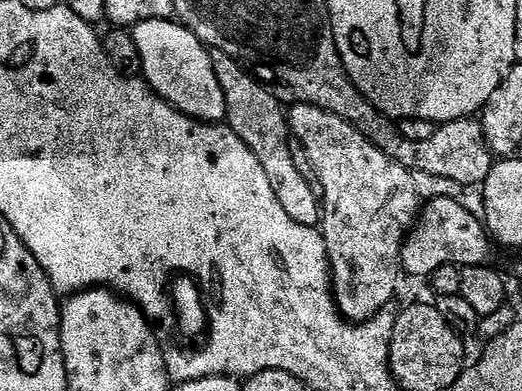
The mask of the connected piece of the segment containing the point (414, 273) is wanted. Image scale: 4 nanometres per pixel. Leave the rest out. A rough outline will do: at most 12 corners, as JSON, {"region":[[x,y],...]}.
{"region":[[459,199],[422,206],[399,256],[430,278],[484,264],[484,222]]}

